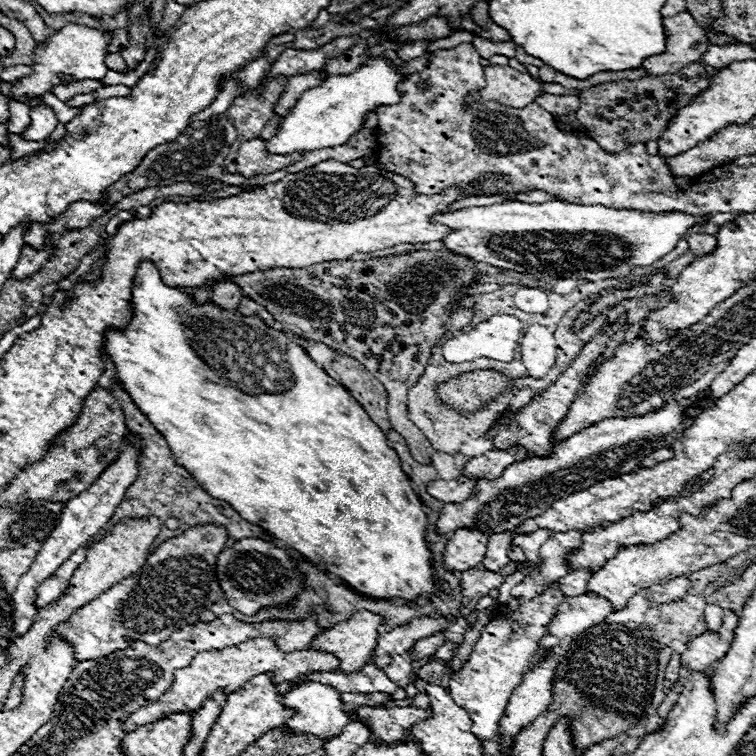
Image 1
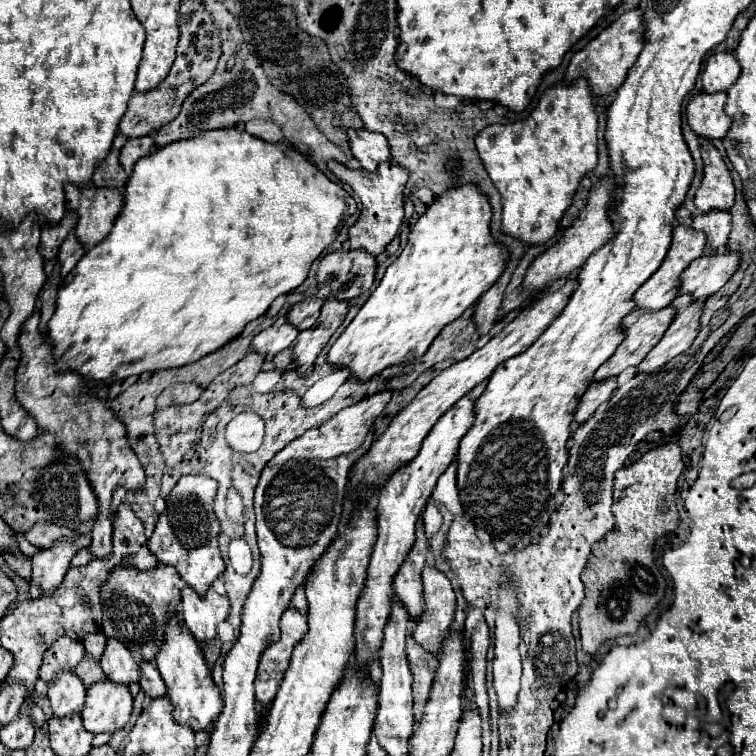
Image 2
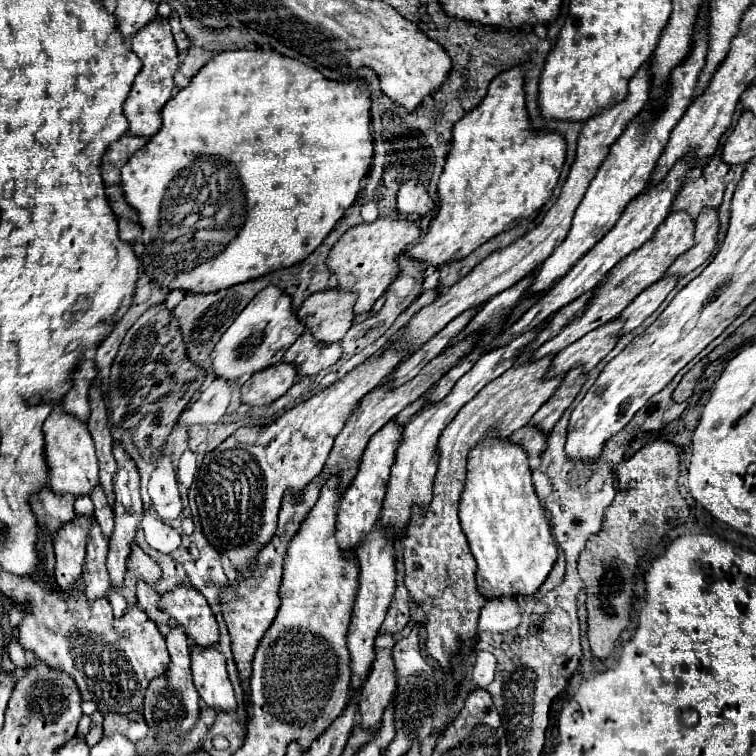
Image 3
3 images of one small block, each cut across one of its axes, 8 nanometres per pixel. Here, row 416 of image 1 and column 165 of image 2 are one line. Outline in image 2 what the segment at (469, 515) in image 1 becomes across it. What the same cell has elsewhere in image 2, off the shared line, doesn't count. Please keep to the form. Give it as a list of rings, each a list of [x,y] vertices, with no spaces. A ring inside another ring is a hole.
[[[178,616],[168,618],[168,626],[164,634],[166,634],[164,644],[160,646],[160,652],[156,654],[156,664],[166,682],[168,698],[174,704],[174,720],[178,724],[190,726],[194,732],[206,730],[216,720],[216,716],[222,712],[224,704],[220,700],[220,690],[210,678],[210,670],[206,666],[202,648],[196,642],[196,638],[186,628],[180,626]]]

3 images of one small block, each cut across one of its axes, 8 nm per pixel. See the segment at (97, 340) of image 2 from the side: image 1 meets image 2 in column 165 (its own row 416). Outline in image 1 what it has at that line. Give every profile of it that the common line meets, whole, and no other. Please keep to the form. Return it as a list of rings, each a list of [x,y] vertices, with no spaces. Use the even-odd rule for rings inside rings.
[[[142,262],[138,266],[138,272],[134,276],[132,308],[134,316],[130,326],[124,332],[116,330],[106,334],[106,352],[116,364],[122,388],[130,394],[130,398],[146,414],[146,418],[156,426],[156,430],[164,434],[168,446],[176,456],[176,462],[184,466],[194,476],[194,480],[200,482],[204,490],[208,490],[208,494],[226,500],[232,508],[236,508],[236,512],[242,514],[244,520],[266,528],[276,540],[286,542],[286,546],[298,550],[310,562],[322,564],[326,572],[338,576],[362,594],[368,594],[372,598],[402,598],[406,602],[416,602],[424,594],[436,596],[440,592],[452,592],[448,582],[438,580],[434,576],[434,568],[430,564],[432,552],[424,538],[428,516],[422,510],[420,498],[412,490],[410,478],[400,468],[398,454],[388,446],[384,432],[370,420],[366,410],[348,394],[348,390],[342,388],[334,378],[330,378],[322,368],[318,368],[316,362],[292,338],[288,338],[280,330],[266,326],[260,318],[244,318],[238,312],[232,314],[228,310],[220,310],[214,304],[196,306],[188,298],[186,290],[166,286],[152,262]]]

